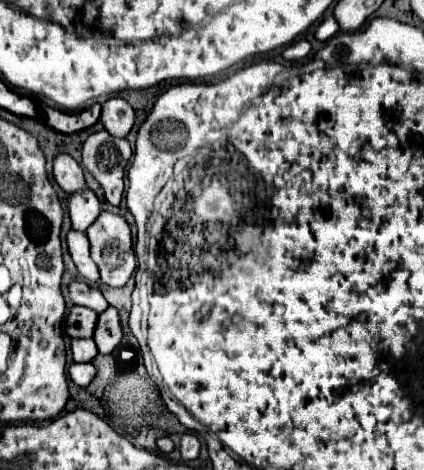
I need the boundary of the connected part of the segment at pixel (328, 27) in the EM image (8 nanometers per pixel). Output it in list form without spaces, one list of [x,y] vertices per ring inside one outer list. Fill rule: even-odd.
[[[328,17],[328,19],[324,19],[318,27],[316,27],[316,39],[318,41],[328,41],[334,33],[338,33],[338,23],[336,23],[336,19],[334,17]]]

